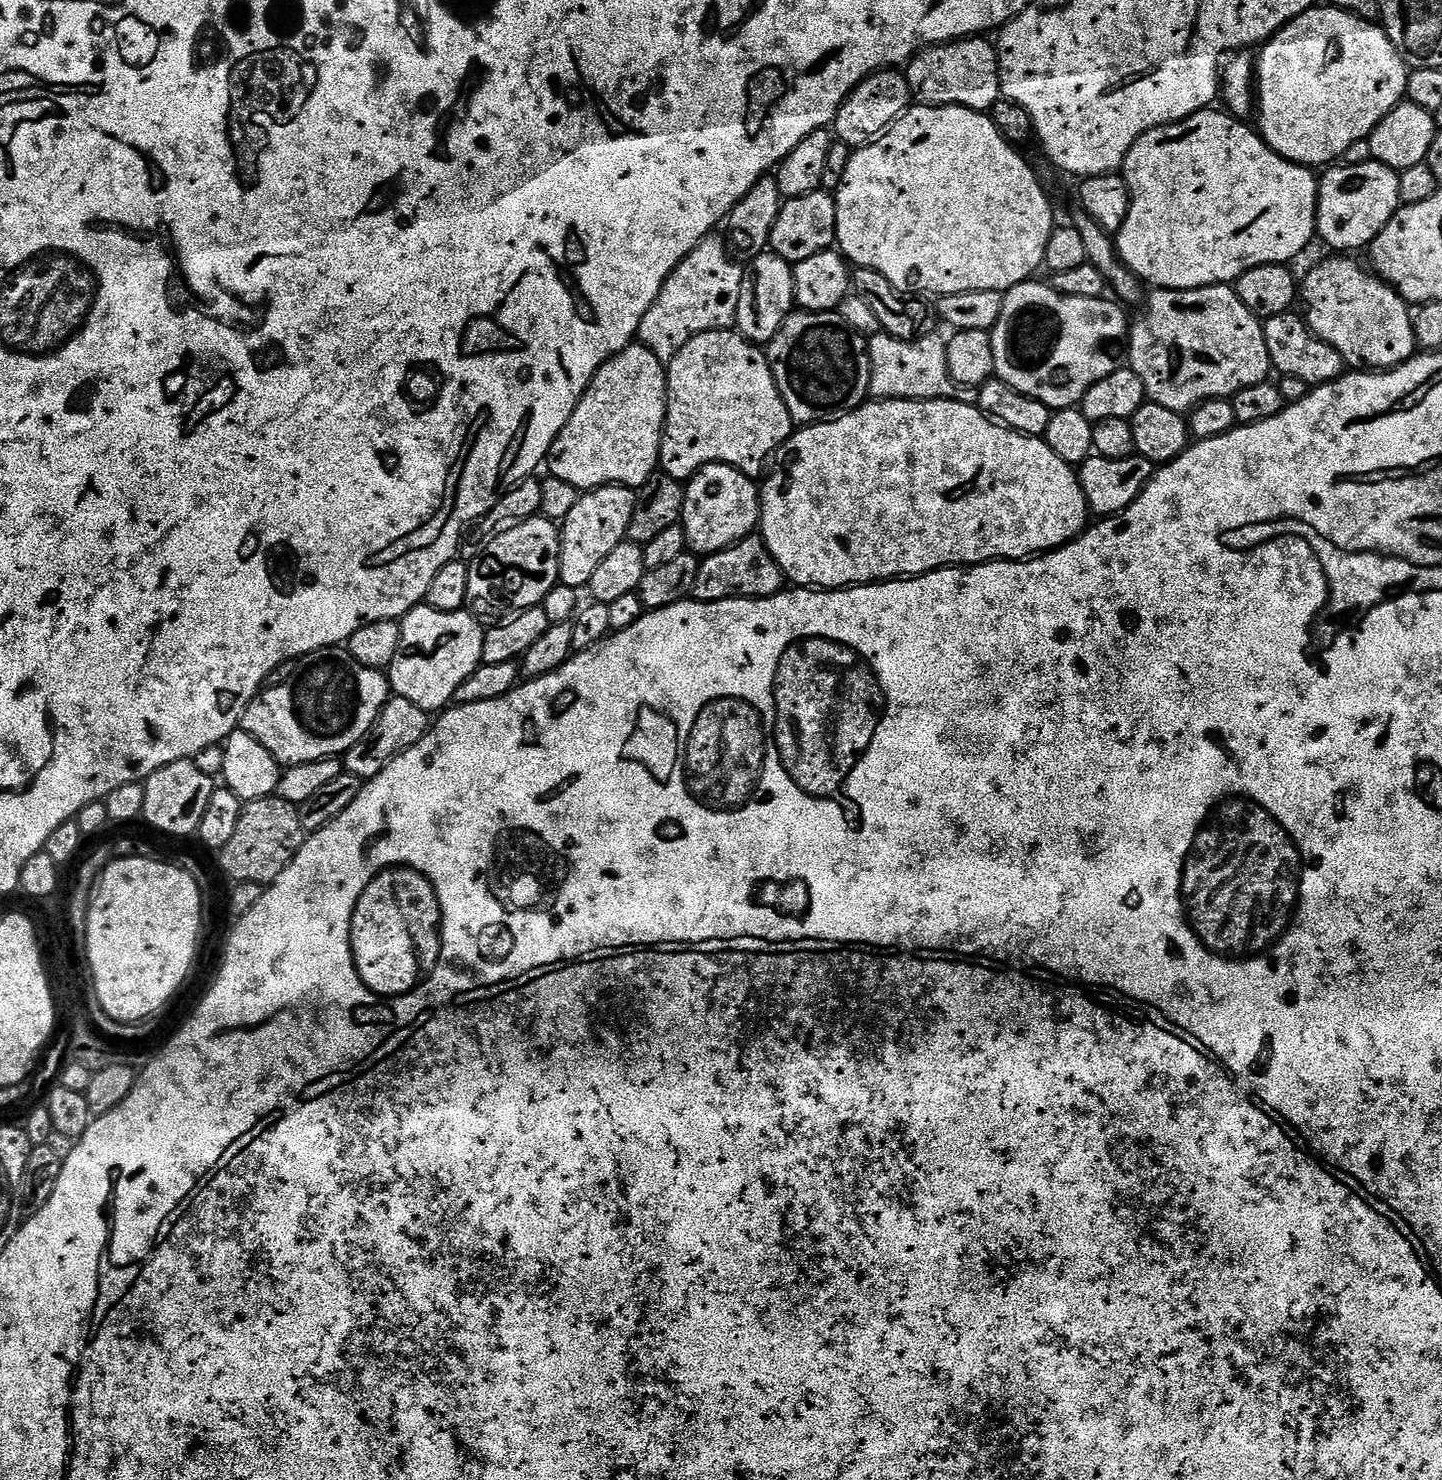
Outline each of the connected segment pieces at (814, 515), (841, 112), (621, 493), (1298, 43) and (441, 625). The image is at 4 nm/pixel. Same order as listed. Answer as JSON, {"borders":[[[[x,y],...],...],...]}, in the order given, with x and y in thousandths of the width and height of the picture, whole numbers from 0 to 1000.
{"borders":[[[[605,270],[604,272],[600,272],[595,276],[591,276],[589,278],[580,280],[579,282],[575,282],[571,285],[567,285],[550,291],[546,295],[546,299],[542,300],[537,308],[537,314],[538,311],[538,317],[535,320],[532,320],[533,325],[528,327],[527,330],[527,353],[526,355],[526,361],[530,363],[530,368],[534,372],[534,374],[537,377],[537,380],[540,380],[540,382],[544,386],[544,390],[550,395],[555,397],[562,397],[564,399],[582,399],[583,397],[590,397],[594,395],[606,395],[612,393],[619,391],[632,391],[634,389],[639,389],[641,386],[649,386],[652,384],[659,384],[661,382],[673,382],[675,381],[684,381],[689,378],[712,378],[719,374],[729,373],[731,370],[736,370],[741,368],[743,365],[746,364],[752,357],[756,354],[756,347],[755,340],[750,334],[750,328],[749,328],[749,322],[747,317],[743,314],[736,312],[736,309],[734,309],[734,307],[731,307],[731,304],[728,304],[728,301],[720,295],[709,295],[705,292],[701,292],[700,289],[693,289],[689,285],[684,284],[680,276],[667,272],[662,272],[661,270],[609,270]]],[[[611,47],[603,50],[584,69],[578,82],[579,94],[592,101],[603,99],[632,70],[632,61],[626,48]]],[[[422,327],[419,330],[411,330],[403,334],[401,342],[393,347],[388,357],[388,391],[388,394],[400,399],[407,398],[409,391],[412,391],[412,385],[426,372],[426,369],[433,367],[436,365],[436,356],[437,350],[440,348],[441,341],[441,332],[433,330],[432,327]]],[[[913,4],[906,7],[884,22],[873,35],[870,43],[872,78],[874,76],[872,89],[881,101],[911,115],[926,111],[939,96],[947,95],[953,85],[974,67],[978,47],[964,28],[963,22],[956,16],[943,14],[927,5]]],[[[296,407],[289,408],[284,411],[277,420],[277,433],[276,442],[273,442],[272,451],[268,452],[268,456],[271,467],[275,470],[287,474],[287,477],[298,482],[304,482],[314,475],[318,464],[329,455],[329,453],[334,448],[334,434],[336,425],[333,424],[334,420],[324,412],[318,414],[307,414],[297,410]]]]}

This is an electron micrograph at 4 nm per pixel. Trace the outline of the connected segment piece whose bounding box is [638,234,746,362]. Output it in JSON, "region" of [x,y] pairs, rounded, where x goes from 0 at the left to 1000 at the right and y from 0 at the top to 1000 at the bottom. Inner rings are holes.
{"region":[[[499,158],[491,159],[462,188],[454,207],[448,209],[442,225],[443,232],[450,235],[461,245],[467,242],[479,228],[490,224],[504,224],[510,222],[512,201],[515,199],[515,191],[517,181],[505,172],[503,160]]]}

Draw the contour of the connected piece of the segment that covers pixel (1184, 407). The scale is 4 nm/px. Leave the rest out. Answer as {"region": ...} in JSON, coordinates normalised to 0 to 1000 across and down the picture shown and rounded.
{"region":[[[840,192],[838,195],[802,195],[795,200],[796,211],[784,220],[781,230],[781,243],[792,255],[795,270],[819,280],[835,270],[848,270],[859,264],[880,256],[883,251],[881,236],[878,236],[877,220],[859,201],[856,194]]]}

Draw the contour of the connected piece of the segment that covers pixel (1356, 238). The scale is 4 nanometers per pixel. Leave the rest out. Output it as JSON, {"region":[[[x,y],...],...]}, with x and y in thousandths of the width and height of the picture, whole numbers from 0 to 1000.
{"region":[[[950,107],[947,111],[922,113],[917,118],[915,120],[915,130],[913,140],[915,161],[918,161],[926,172],[940,172],[942,168],[948,168],[972,139],[969,131],[970,116]]]}

